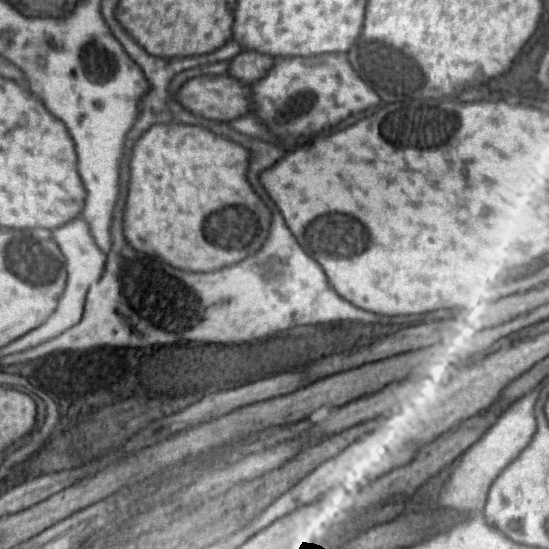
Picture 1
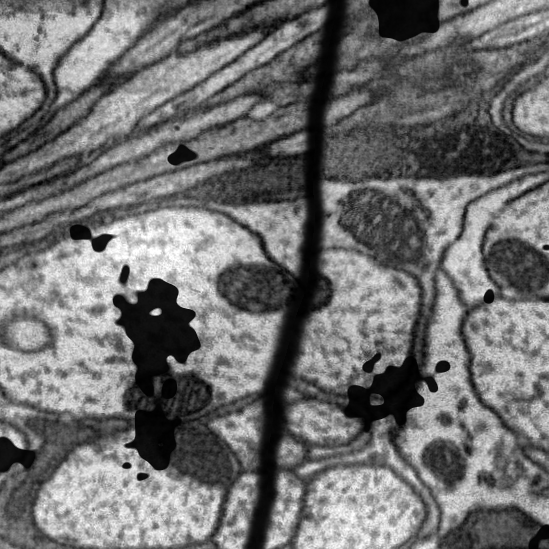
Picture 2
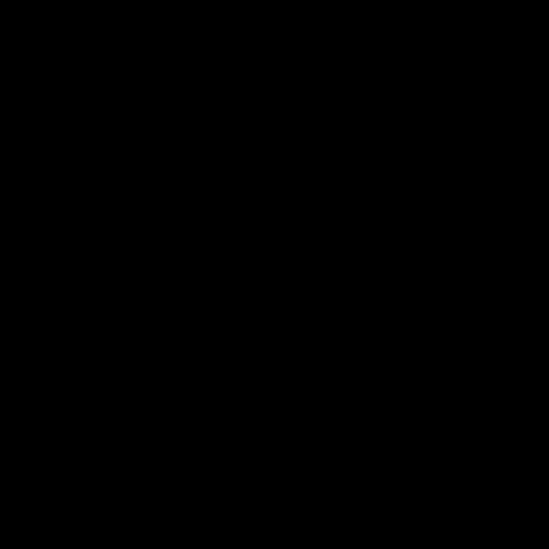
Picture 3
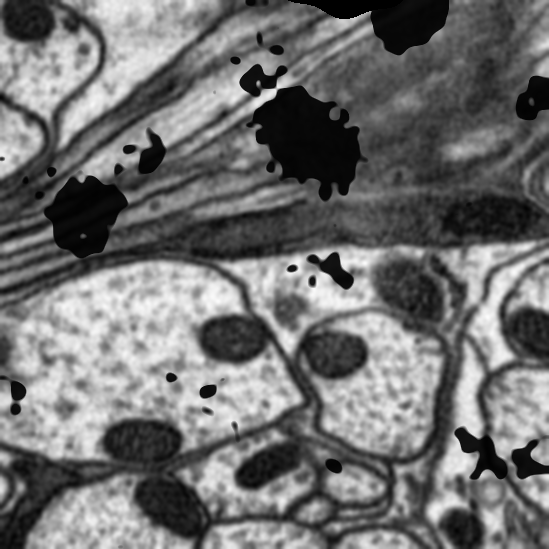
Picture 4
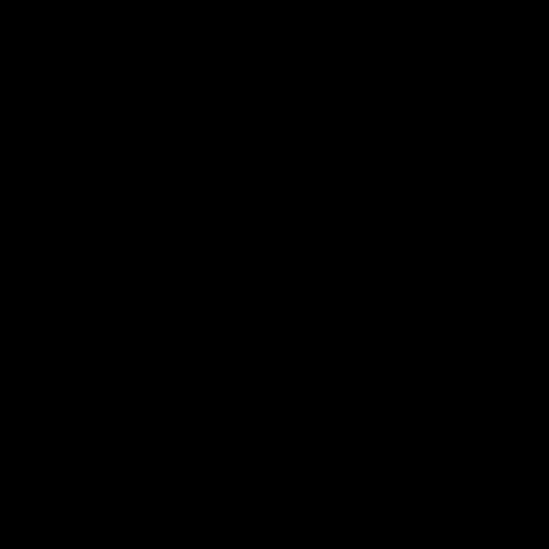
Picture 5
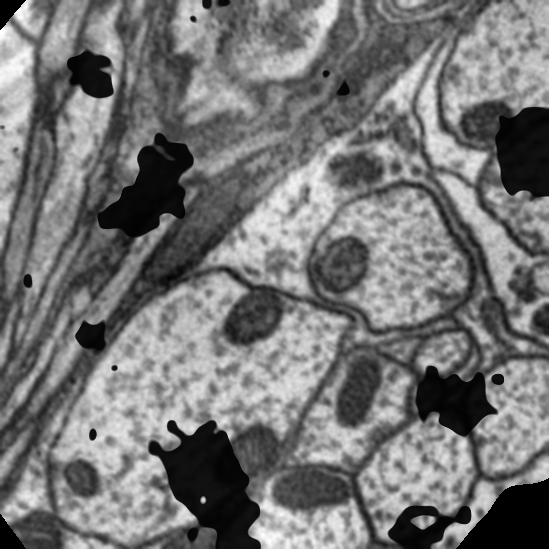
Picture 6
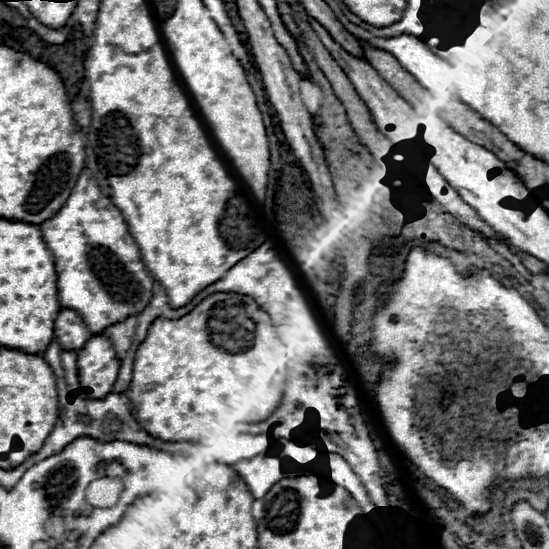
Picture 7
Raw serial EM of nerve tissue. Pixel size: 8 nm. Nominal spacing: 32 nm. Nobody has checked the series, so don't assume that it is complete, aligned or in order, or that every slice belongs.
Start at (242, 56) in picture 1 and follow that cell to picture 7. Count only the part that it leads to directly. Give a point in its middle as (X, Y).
(71, 333)

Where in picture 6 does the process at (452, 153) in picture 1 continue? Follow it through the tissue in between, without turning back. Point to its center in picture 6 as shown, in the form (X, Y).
(192, 400)

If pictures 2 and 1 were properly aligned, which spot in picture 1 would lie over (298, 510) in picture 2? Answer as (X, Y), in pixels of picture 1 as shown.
(236, 9)

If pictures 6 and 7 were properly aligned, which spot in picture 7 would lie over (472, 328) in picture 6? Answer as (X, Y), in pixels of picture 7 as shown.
(102, 402)

